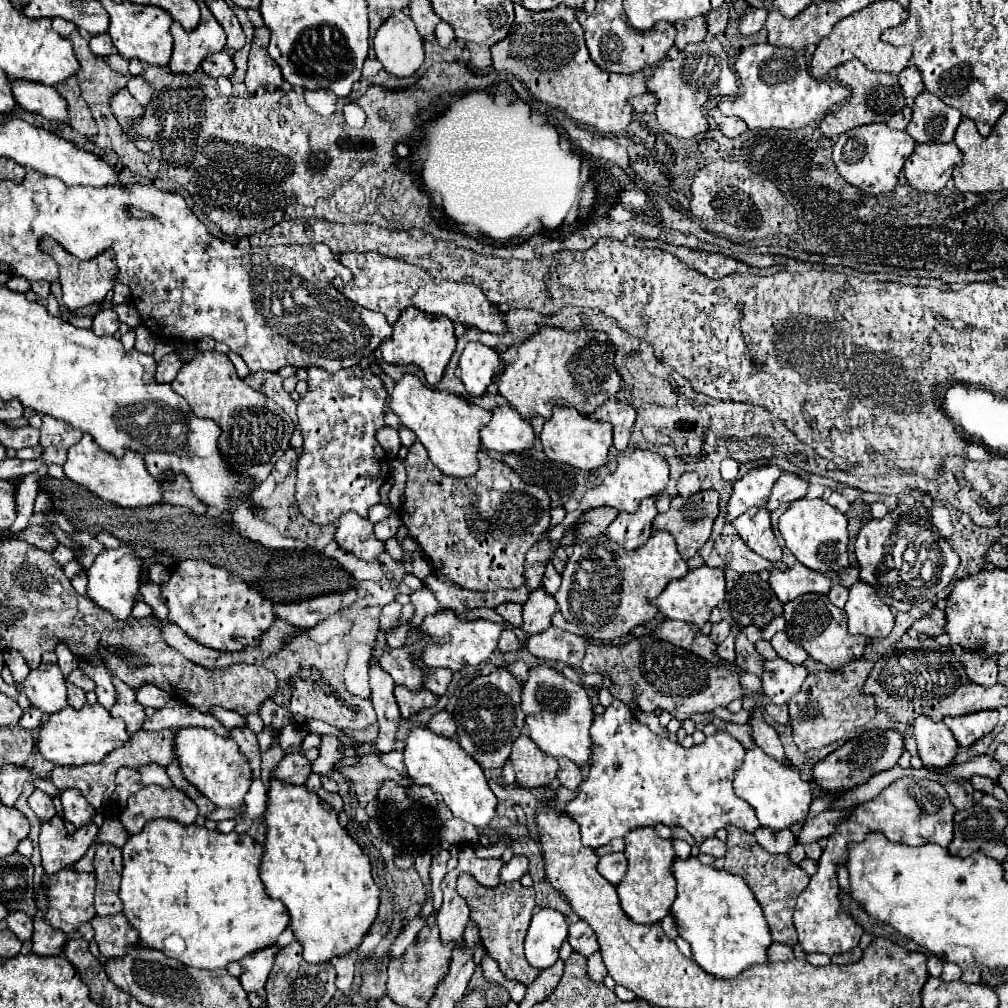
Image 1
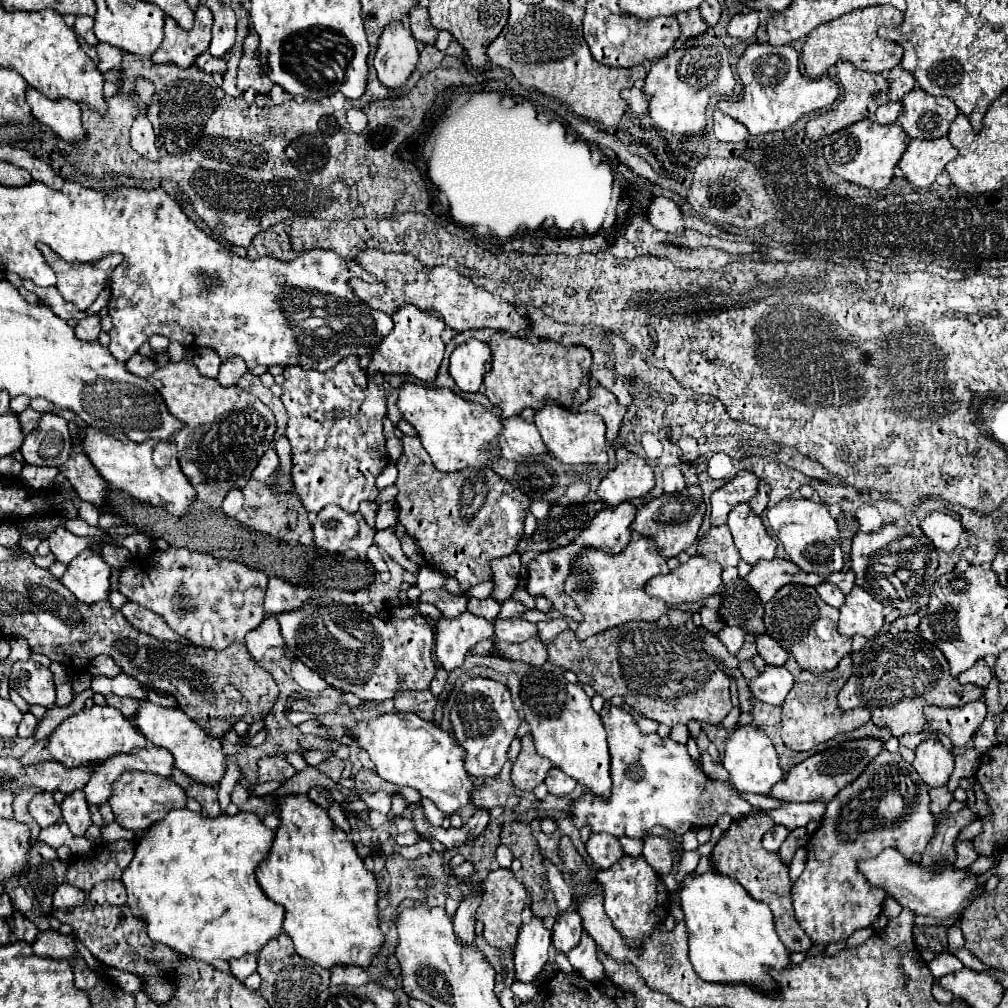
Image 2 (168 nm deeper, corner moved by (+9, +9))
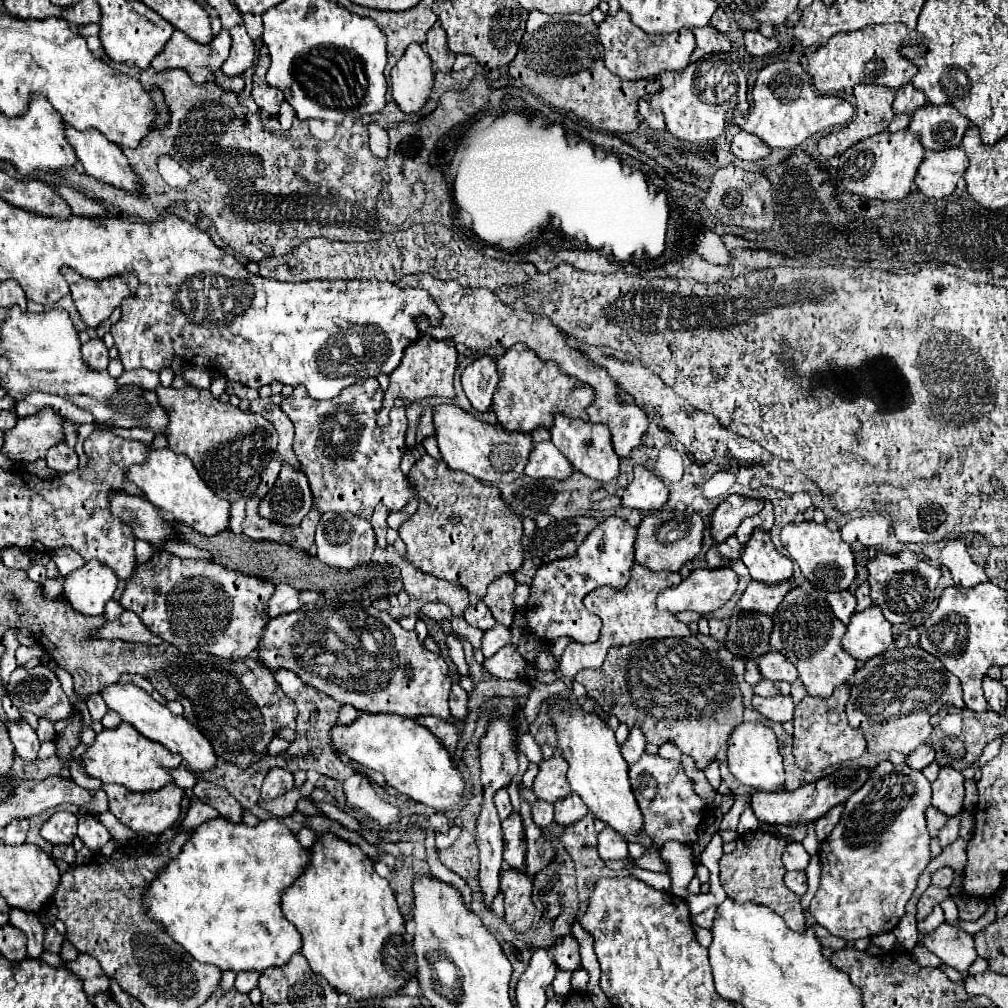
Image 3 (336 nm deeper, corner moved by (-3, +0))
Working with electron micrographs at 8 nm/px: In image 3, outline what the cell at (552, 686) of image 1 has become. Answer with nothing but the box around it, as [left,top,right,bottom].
[546,696,642,836]

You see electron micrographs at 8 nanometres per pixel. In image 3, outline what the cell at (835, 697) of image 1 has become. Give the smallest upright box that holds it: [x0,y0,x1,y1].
[792,684,866,772]

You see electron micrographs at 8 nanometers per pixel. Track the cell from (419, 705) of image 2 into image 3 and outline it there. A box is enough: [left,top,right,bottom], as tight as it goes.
[416,716,458,754]

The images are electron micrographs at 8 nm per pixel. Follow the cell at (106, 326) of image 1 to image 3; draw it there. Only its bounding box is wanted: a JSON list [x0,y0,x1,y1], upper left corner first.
[82,338,108,370]

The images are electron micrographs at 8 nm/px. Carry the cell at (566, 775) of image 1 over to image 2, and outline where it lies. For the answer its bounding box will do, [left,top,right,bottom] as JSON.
[546,769,576,797]

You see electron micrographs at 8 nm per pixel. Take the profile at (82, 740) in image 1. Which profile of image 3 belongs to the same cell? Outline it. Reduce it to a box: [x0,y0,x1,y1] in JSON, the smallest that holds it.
[80,722,182,792]

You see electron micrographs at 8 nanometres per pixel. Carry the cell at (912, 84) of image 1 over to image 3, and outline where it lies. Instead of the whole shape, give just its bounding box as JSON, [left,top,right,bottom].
[892,84,926,114]

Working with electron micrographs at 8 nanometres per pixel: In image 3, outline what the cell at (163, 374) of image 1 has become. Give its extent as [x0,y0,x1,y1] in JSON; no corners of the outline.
[118,370,160,390]

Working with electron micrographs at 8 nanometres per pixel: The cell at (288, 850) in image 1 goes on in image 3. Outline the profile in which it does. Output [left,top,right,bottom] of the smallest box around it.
[282,832,416,998]

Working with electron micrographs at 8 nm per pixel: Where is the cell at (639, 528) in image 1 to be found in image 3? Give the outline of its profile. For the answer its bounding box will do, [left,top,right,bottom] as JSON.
[528,518,636,642]

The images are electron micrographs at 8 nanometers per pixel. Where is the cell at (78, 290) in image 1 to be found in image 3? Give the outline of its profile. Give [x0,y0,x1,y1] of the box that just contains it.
[64,268,136,328]

